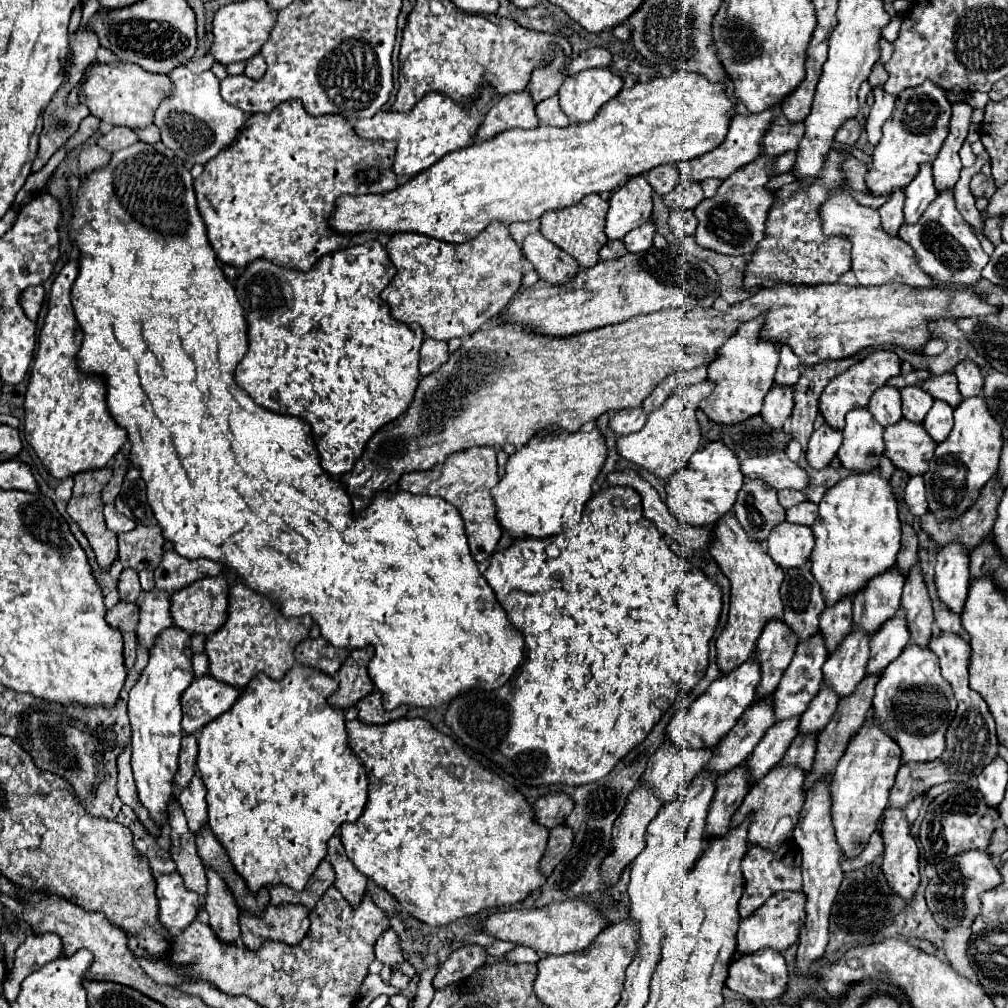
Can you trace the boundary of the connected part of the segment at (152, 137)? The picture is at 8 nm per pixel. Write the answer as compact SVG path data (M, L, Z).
M151 126L151 128L145 128L145 130L135 130L135 132L147 144L155 144L155 142L161 140L161 132L159 132L157 126Z

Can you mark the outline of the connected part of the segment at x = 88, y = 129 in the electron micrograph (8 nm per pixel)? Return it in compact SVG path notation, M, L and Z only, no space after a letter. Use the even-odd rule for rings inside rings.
M87 116L83 122L81 122L81 126L79 126L79 130L75 132L75 136L71 136L69 140L67 140L67 144L63 146L65 148L65 152L69 154L73 148L77 148L79 144L83 144L95 130L99 128L99 120L95 118L95 116Z

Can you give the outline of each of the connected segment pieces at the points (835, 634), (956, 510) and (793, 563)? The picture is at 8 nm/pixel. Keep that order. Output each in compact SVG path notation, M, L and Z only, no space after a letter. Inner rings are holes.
M839 600L839 604L827 604L819 614L819 630L825 636L827 650L833 652L835 646L851 630L851 600Z
M963 360L955 366L955 374L959 380L959 392L965 400L955 408L955 426L951 434L937 446L935 456L931 460L931 468L925 472L929 510L939 520L961 516L977 500L979 490L997 472L1003 446L999 422L995 420L995 416L991 416L987 402L983 402L979 396L983 390L981 368L973 360Z
M785 520L771 530L771 536L767 538L767 552L783 570L789 570L799 568L811 556L813 544L815 536L809 526Z

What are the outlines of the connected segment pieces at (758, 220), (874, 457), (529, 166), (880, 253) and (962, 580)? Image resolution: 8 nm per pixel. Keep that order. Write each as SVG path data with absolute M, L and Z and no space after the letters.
M759 156L751 164L739 168L739 172L733 172L727 180L723 180L721 188L713 198L705 198L697 208L695 216L699 220L699 226L695 230L697 244L709 250L715 250L719 254L729 256L745 256L749 258L759 240L763 240L765 222L769 216L771 206L775 204L775 192L767 188L769 180L775 176L775 156Z
M853 408L847 414L843 444L837 452L841 464L849 470L865 472L879 466L883 450L883 426L875 424L875 418L867 408Z
M677 70L669 78L653 78L651 82L637 82L633 88L623 88L619 96L615 96L611 104L603 104L599 116L587 124L569 124L567 128L551 128L545 124L533 130L511 128L497 134L493 140L449 152L437 164L387 194L339 196L335 214L329 222L331 228L341 234L419 232L437 240L463 244L473 240L493 220L503 224L537 220L549 210L579 204L589 194L617 190L619 184L633 174L645 174L661 164L679 164L703 156L723 142L731 116L733 106L721 84L711 84L699 74Z
M845 190L833 192L819 212L823 218L825 234L845 234L853 242L851 262L853 262L853 272L861 286L883 286L883 284L897 282L897 284L905 284L911 288L935 288L935 286L961 288L961 286L939 284L937 280L931 280L931 276L921 272L919 264L915 262L915 250L899 236L891 236L883 232L879 212L875 208L857 204Z
M953 540L951 544L947 544L947 548L939 550L935 564L935 584L939 590L939 598L957 614L963 610L969 588L967 560L967 548L963 548L959 540Z

